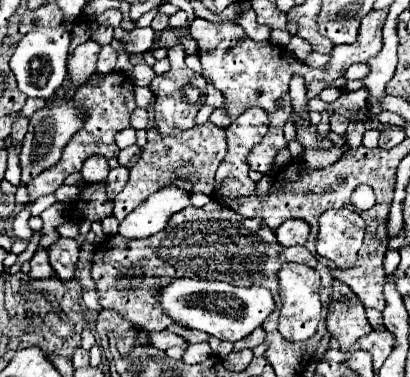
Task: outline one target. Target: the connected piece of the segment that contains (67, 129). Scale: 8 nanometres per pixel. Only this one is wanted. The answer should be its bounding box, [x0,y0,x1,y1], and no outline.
[20,94,84,184]

